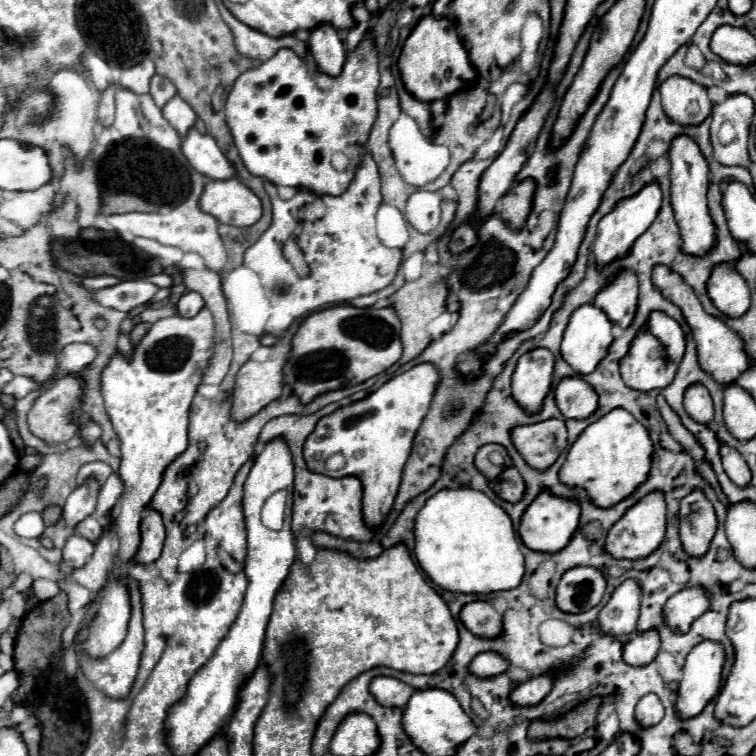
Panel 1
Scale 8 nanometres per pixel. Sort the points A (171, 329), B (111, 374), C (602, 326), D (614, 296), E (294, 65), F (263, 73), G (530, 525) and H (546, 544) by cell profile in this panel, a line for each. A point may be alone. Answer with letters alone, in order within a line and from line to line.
A B
C
D
E F
G H

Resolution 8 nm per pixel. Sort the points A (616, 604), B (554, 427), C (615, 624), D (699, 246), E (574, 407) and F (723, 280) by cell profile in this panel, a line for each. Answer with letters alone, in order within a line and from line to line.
A C
B
D
E
F

